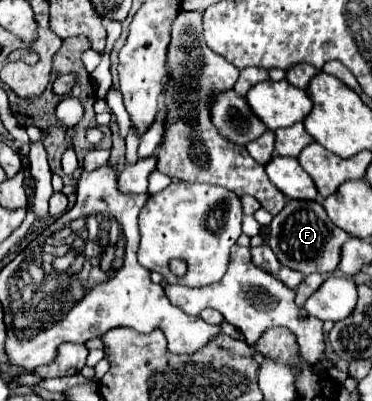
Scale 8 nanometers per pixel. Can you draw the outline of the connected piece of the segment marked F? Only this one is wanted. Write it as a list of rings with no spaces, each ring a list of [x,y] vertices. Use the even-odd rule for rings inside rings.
[[[288,200],[284,210],[274,216],[268,234],[268,246],[276,254],[282,266],[294,268],[302,274],[328,274],[338,268],[342,244],[346,242],[348,234],[340,230],[324,212],[318,202],[304,202],[304,200]]]

